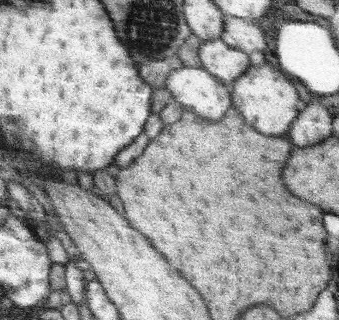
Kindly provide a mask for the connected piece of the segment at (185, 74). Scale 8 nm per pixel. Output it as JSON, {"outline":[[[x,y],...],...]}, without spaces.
{"outline":[[[181,66],[166,79],[165,88],[185,111],[221,120],[233,105],[233,91],[203,67]]]}

